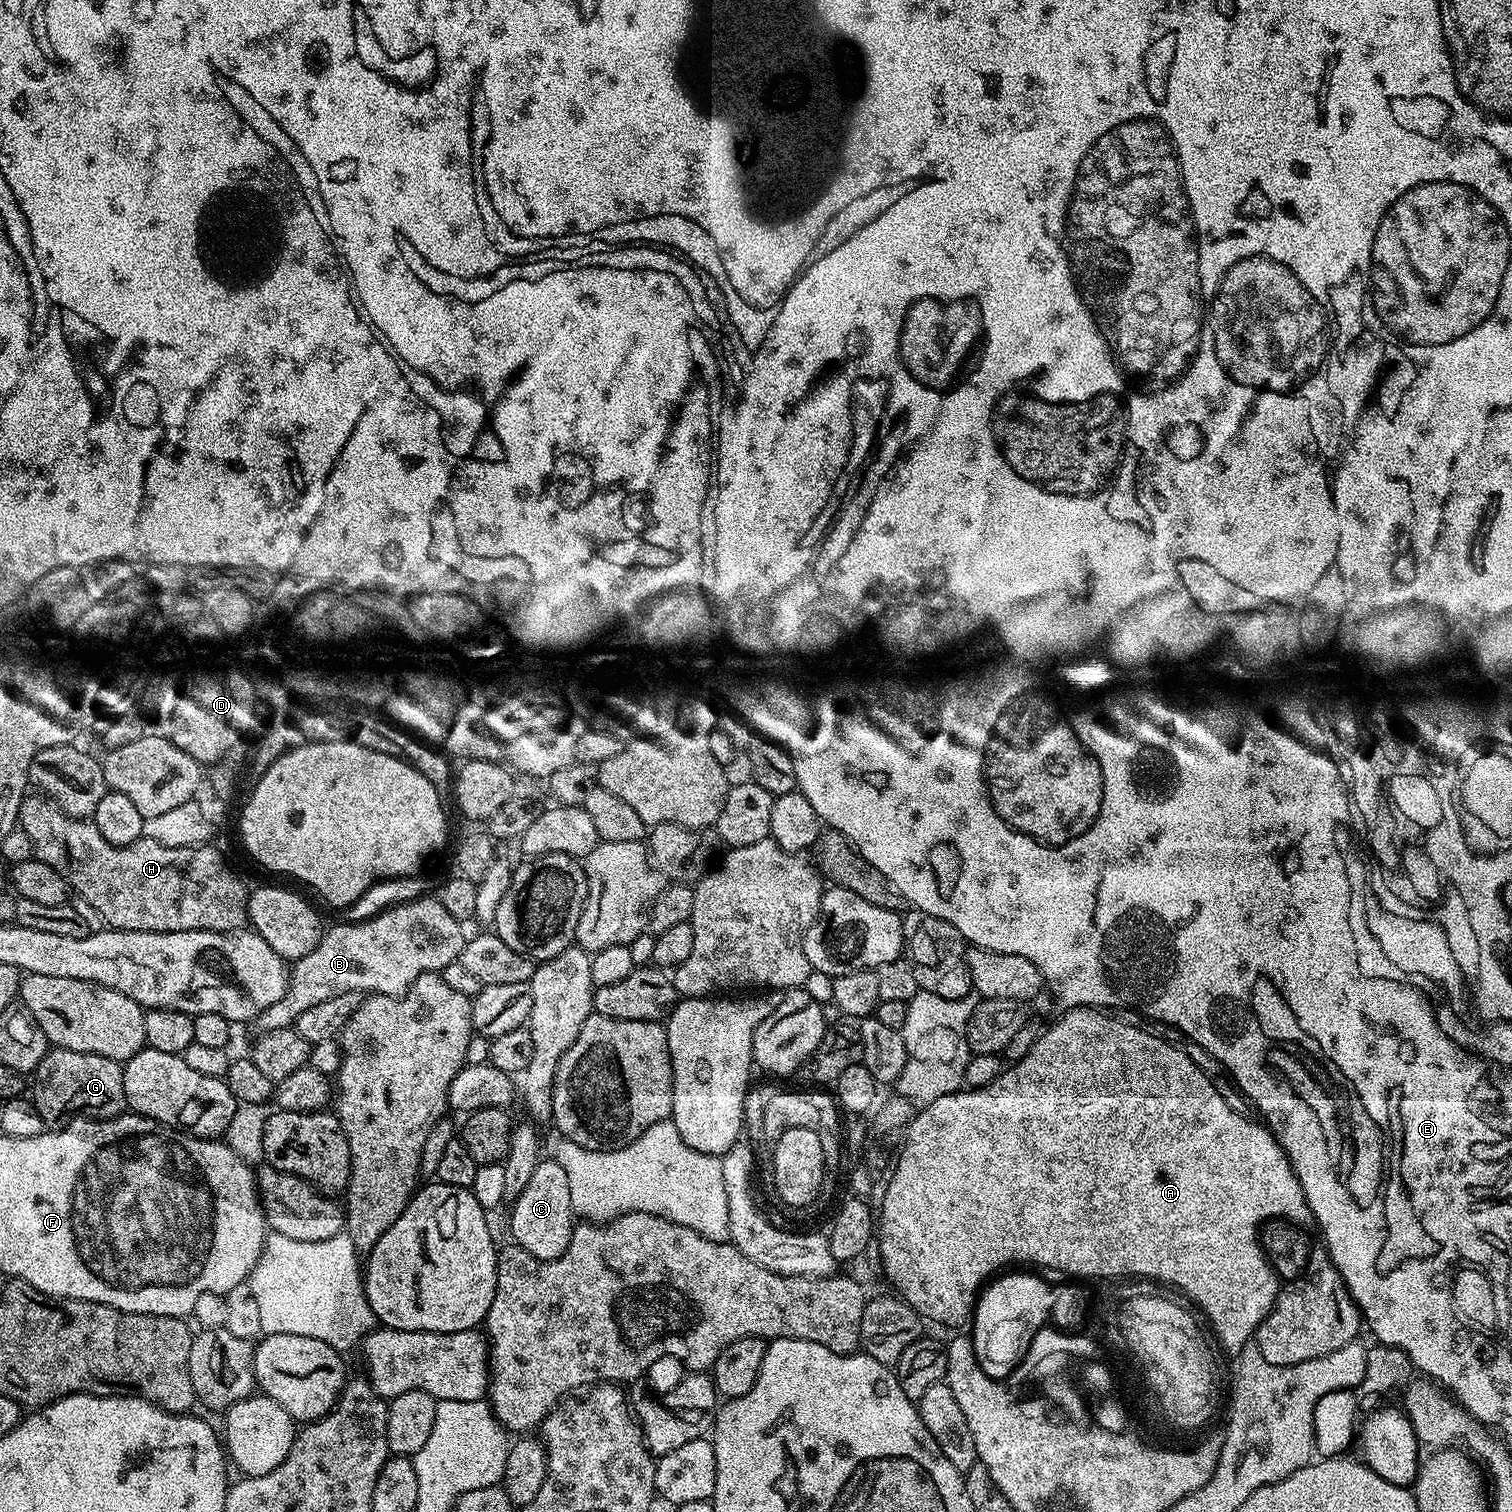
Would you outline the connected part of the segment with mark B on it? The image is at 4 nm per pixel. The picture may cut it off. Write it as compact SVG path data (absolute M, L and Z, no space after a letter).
M412 900L409 904L400 904L373 920L364 920L361 924L336 924L321 935L318 946L306 954L306 958L295 961L290 968L290 979L286 994L274 1002L254 1024L260 1032L269 1032L279 1028L291 1028L296 1023L298 1014L310 1010L310 1006L318 1006L318 1002L326 1002L326 998L338 998L338 994L358 992L361 994L379 994L382 996L399 996L424 972L443 973L454 958L462 950L466 933L465 925L459 920L450 918L450 913L439 900Z

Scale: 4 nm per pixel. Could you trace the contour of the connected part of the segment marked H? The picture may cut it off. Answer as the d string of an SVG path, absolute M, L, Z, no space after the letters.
M43 794L25 795L22 806L20 807L20 818L18 826L30 838L32 843L33 857L42 862L46 862L46 866L54 866L54 870L58 870L58 874L62 874L62 878L66 878L69 889L73 893L76 892L105 920L107 927L112 930L122 932L189 932L190 930L202 930L203 932L235 932L243 929L248 924L248 894L249 889L244 888L244 884L228 869L228 864L224 861L224 856L218 849L213 846L197 846L195 848L175 848L174 846L162 846L153 840L141 839L138 842L130 842L130 846L110 846L110 842L106 842L106 838L102 838L102 834L98 834L98 826L94 826L91 819L85 818L79 820L73 816L67 816L64 811L59 808L54 801L49 800Z

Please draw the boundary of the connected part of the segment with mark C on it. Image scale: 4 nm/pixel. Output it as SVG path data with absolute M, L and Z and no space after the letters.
M544 1158L538 1166L534 1166L534 1175L526 1190L518 1194L511 1208L508 1224L516 1239L513 1240L515 1247L526 1250L539 1260L557 1260L564 1253L572 1237L574 1213L570 1202L570 1185L566 1183L566 1170L558 1166L556 1159Z

